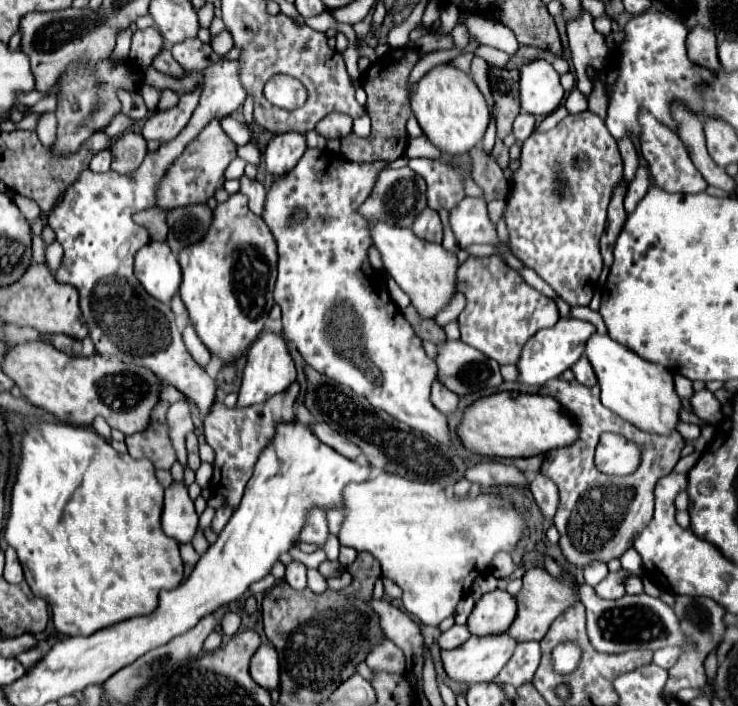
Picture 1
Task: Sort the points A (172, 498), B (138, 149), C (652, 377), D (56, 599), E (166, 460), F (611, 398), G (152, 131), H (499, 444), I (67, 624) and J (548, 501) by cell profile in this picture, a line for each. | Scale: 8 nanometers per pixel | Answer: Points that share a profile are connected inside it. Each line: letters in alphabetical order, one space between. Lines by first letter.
A
B
C F
D I
E
G
H
J

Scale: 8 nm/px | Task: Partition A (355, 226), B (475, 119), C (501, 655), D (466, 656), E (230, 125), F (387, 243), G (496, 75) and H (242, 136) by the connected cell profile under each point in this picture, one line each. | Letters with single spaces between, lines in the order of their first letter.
A
B
C D
E H
F
G

